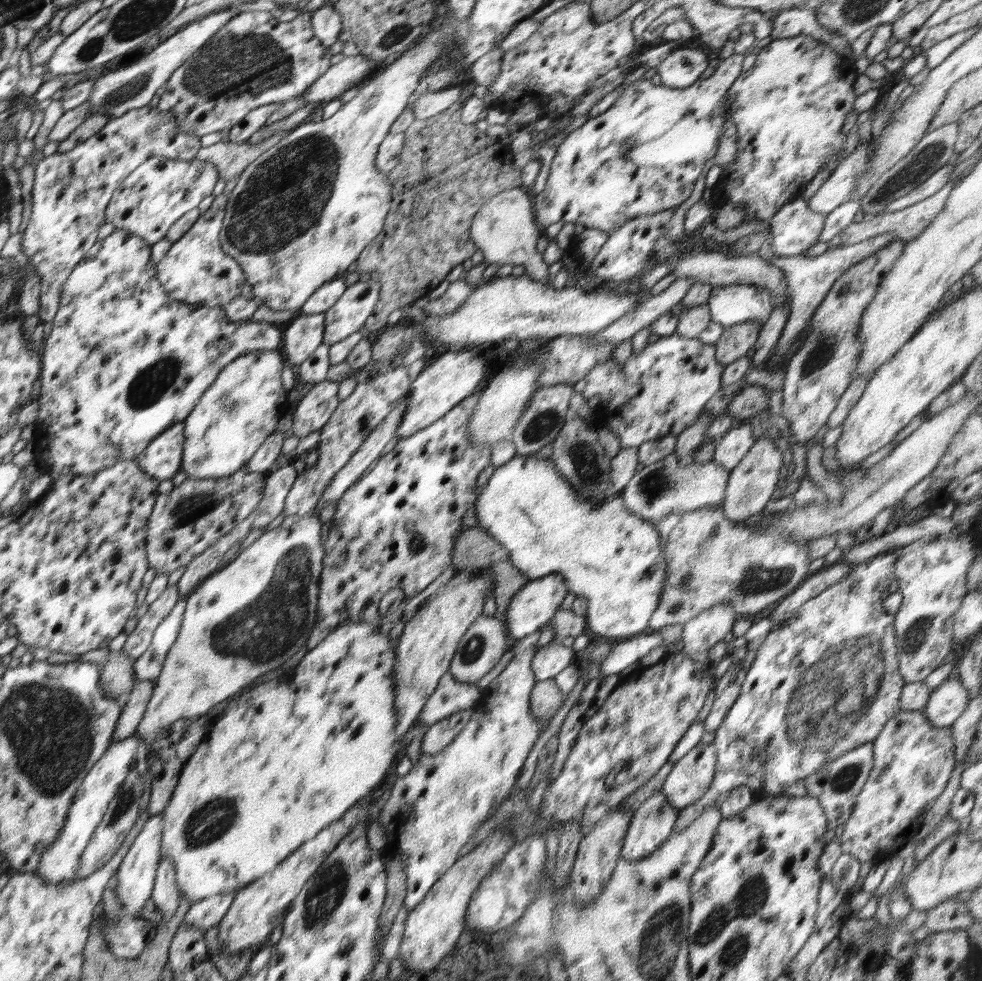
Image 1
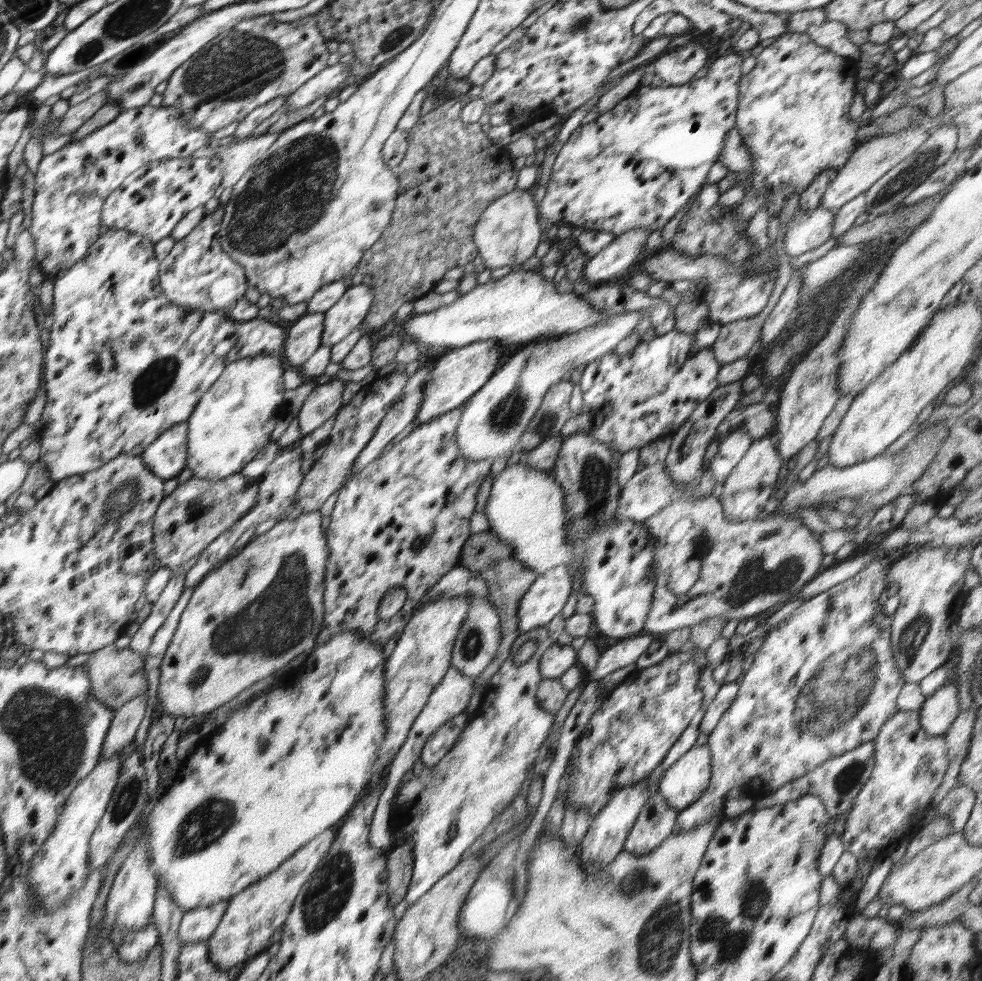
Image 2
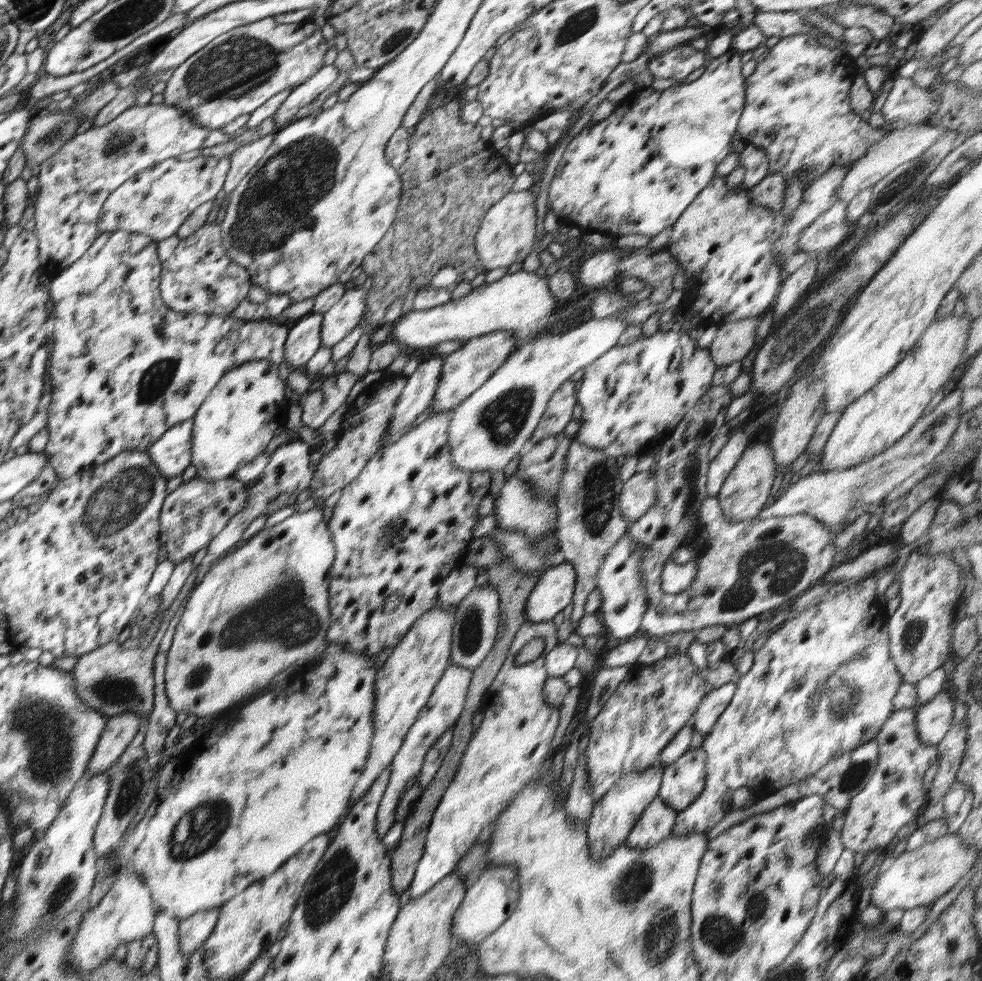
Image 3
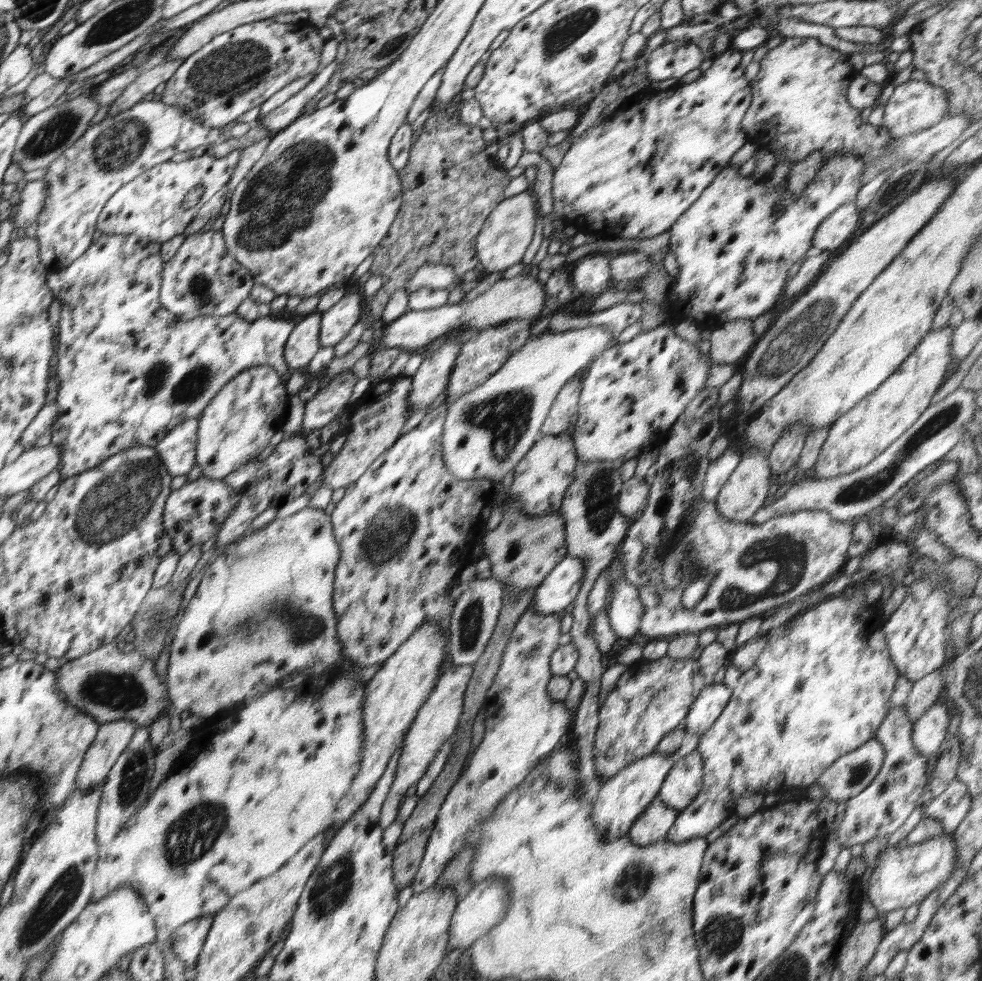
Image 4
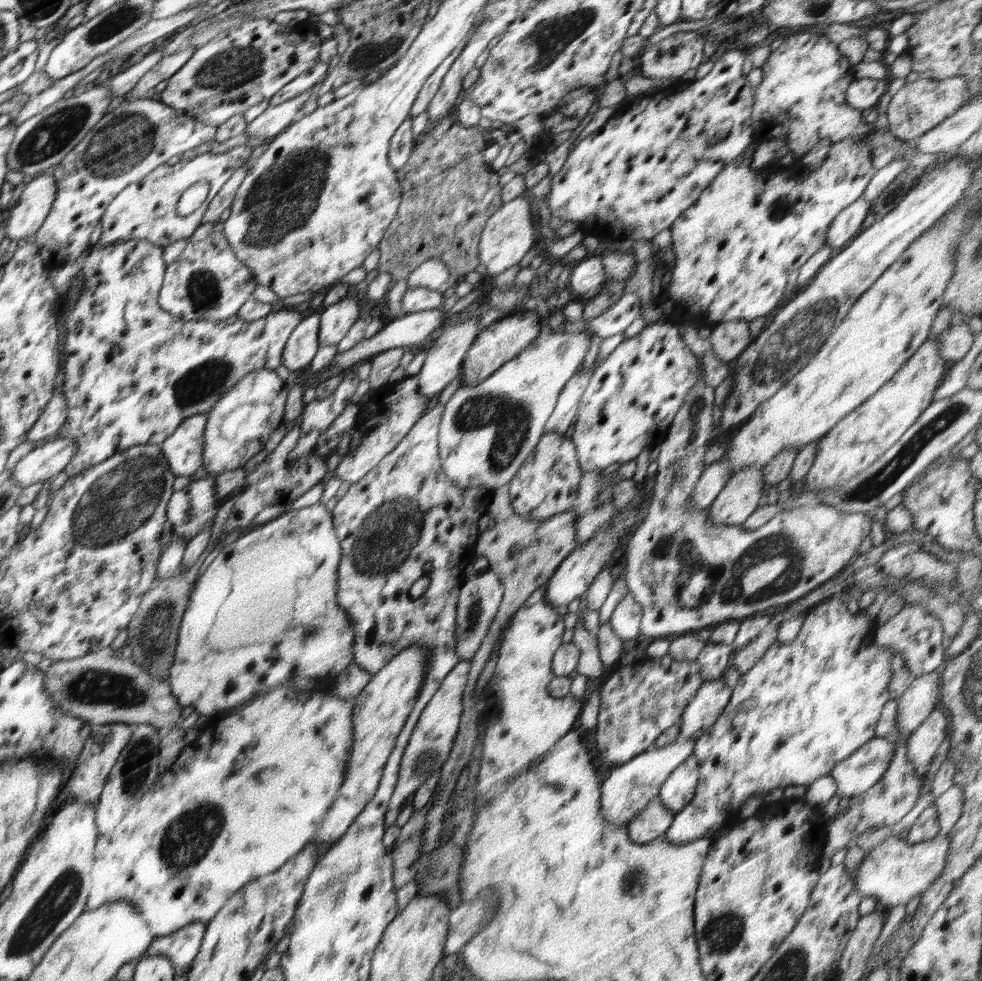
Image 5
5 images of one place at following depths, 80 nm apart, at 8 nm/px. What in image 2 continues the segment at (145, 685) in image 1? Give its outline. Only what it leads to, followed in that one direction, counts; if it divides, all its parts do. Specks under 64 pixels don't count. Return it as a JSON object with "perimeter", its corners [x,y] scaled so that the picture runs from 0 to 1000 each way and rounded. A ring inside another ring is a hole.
{"perimeter":[[[145,706],[118,726],[107,752],[106,765],[103,766],[104,774],[110,775],[113,771],[122,769],[128,759],[136,755],[138,744],[147,734],[149,720],[150,707]]]}

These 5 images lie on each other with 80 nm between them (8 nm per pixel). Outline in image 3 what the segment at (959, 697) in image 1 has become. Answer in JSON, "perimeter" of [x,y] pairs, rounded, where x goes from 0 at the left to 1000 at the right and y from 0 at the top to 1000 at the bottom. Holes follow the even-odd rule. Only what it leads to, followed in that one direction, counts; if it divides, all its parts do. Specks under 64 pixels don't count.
{"perimeter":[[[963,704],[956,705],[934,726],[933,742],[941,758],[954,759],[970,739],[973,715]]]}

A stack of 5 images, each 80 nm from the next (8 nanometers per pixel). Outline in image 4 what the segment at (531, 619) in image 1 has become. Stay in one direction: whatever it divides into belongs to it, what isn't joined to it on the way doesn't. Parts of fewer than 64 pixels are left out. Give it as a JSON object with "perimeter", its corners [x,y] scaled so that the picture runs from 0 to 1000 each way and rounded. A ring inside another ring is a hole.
{"perimeter":[[[576,566],[548,597],[543,609],[544,623],[557,626],[573,623],[584,616],[597,591],[597,573],[592,567]]]}

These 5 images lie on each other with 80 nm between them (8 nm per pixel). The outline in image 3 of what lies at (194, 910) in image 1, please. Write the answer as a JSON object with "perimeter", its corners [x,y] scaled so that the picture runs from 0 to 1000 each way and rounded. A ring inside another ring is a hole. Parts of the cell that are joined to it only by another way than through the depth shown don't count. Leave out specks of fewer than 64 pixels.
{"perimeter":[[[223,926],[204,929],[182,940],[182,961],[189,979],[210,960],[222,940],[224,929]]]}

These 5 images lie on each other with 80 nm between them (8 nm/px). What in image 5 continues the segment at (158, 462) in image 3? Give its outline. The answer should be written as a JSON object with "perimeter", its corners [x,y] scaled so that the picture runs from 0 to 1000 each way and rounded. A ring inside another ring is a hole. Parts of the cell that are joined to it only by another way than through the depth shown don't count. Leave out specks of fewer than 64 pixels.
{"perimeter":[[[211,421],[186,428],[165,451],[165,461],[178,485],[193,485],[206,475]]]}

